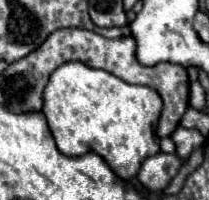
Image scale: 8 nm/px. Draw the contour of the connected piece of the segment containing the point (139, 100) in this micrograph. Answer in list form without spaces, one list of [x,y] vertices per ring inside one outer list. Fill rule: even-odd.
[[[65,62],[49,76],[49,82],[45,86],[43,114],[49,122],[57,148],[65,156],[81,156],[81,154],[87,154],[89,150],[93,150],[99,156],[103,156],[107,160],[107,164],[111,166],[111,170],[123,180],[137,176],[137,172],[141,168],[141,160],[145,160],[145,156],[153,156],[159,152],[159,138],[155,134],[159,114],[161,114],[159,94],[149,86],[127,84],[125,80],[117,78],[115,74],[111,74],[107,70],[91,68],[83,62]]]

